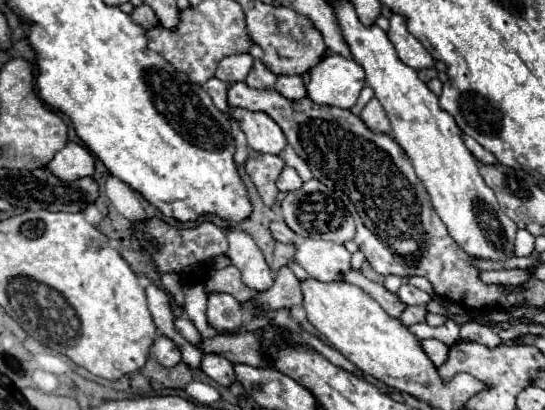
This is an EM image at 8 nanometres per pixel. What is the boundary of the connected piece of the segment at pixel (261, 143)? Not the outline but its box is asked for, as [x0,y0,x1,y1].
[230,108,286,154]

